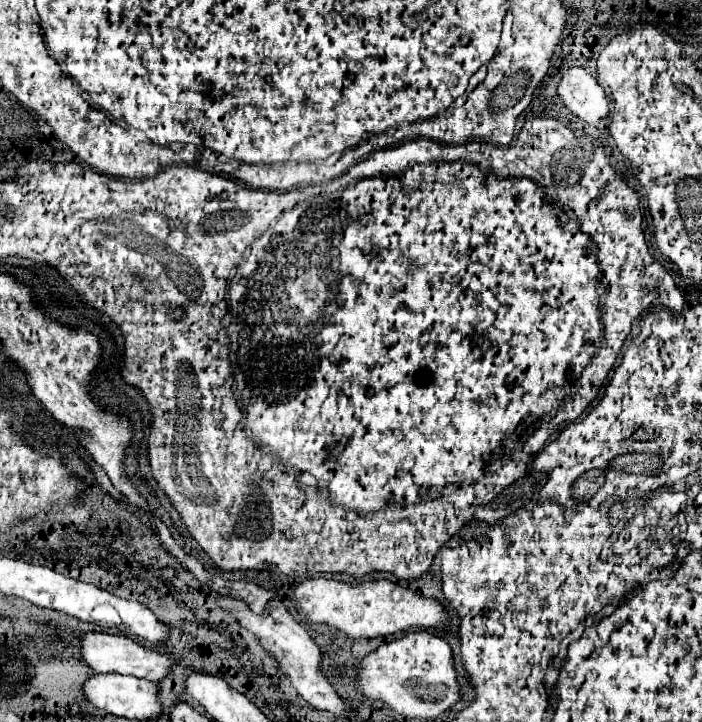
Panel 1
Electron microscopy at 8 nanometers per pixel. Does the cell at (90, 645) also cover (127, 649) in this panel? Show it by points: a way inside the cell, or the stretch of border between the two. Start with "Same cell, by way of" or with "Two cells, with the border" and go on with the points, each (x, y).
Same cell, by way of (107, 651)

